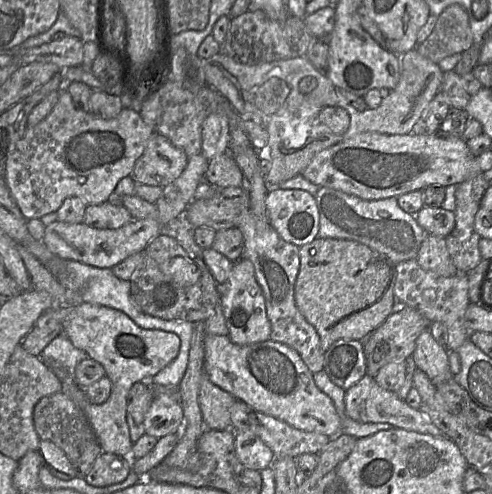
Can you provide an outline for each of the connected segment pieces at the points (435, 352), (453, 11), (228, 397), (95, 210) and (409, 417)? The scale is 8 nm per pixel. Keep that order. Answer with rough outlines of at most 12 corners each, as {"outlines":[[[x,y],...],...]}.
{"outlines":[[[429,329],[416,339],[417,369],[435,386],[454,378],[446,348]],[[452,4],[418,44],[438,64],[473,44],[466,10]],[[203,373],[198,403],[207,430],[229,430],[236,398]],[[120,204],[86,205],[83,222],[118,229],[133,220]],[[369,375],[345,390],[345,413],[445,437],[428,416]]]}

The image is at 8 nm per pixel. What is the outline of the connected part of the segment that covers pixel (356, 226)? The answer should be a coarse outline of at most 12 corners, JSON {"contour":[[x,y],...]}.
{"contour":[[328,187],[314,197],[318,237],[359,242],[392,265],[429,235],[395,197]]}

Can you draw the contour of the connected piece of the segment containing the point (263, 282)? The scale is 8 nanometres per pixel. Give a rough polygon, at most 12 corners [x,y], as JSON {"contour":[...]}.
{"contour":[[243,206],[243,258],[262,289],[270,339],[324,369],[315,328],[295,303],[299,247]]}

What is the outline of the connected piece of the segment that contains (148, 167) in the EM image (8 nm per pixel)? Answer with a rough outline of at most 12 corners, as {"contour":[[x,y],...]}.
{"contour":[[154,135],[135,162],[135,184],[166,187],[188,157]]}

